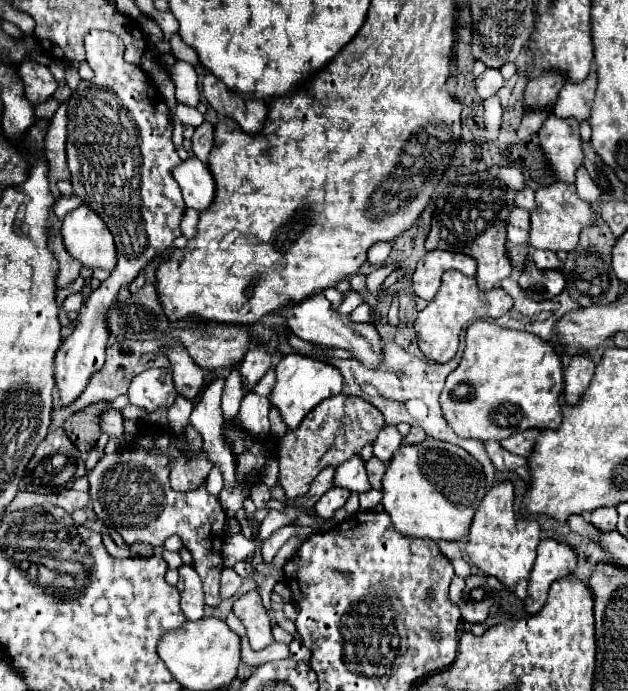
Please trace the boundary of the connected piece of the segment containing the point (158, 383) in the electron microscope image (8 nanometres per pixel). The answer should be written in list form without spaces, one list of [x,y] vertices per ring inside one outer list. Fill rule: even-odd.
[[[147,369],[131,381],[127,395],[133,405],[155,411],[157,407],[171,407],[177,391],[169,369]]]

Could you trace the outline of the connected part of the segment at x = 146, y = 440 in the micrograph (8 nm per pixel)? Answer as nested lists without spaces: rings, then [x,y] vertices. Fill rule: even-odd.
[[[147,425],[135,441],[113,455],[103,455],[97,467],[89,473],[93,511],[105,523],[105,527],[117,529],[127,545],[149,543],[153,547],[163,545],[167,537],[179,535],[185,547],[193,555],[193,567],[197,569],[203,589],[205,603],[219,605],[219,573],[223,569],[221,549],[225,541],[225,511],[219,499],[209,495],[205,485],[179,493],[169,487],[169,463],[167,457],[155,451],[153,425]]]

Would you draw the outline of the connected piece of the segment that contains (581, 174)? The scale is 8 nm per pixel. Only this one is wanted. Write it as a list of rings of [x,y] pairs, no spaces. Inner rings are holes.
[[[579,167],[577,171],[577,179],[575,179],[575,187],[577,187],[577,195],[589,203],[597,203],[601,197],[599,187],[593,183],[591,175],[587,173],[585,167]]]

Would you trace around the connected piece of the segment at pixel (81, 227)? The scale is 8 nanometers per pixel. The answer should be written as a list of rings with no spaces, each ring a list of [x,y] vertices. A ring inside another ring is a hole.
[[[81,205],[65,215],[61,235],[67,251],[79,263],[91,269],[115,269],[117,251],[113,235],[103,219],[99,219],[99,215],[95,215],[95,211],[91,211],[87,205]]]

